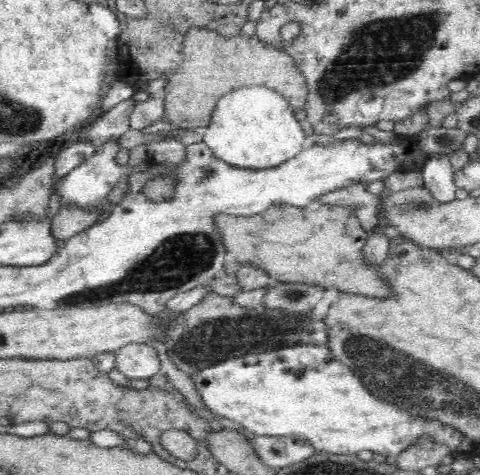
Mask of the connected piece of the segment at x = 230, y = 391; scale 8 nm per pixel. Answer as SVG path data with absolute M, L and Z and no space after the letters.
M288 346L286 350L226 359L208 366L206 370L192 372L189 376L210 412L230 419L254 435L303 438L311 442L320 453L357 454L360 450L370 450L384 454L384 457L396 456L420 434L432 434L437 442L445 442L451 450L460 444L462 433L452 425L444 425L438 421L418 422L418 418L410 418L410 414L398 410L398 406L390 406L390 402L380 402L378 398L374 398L364 383L360 382L360 378L352 370L348 370L349 366L334 360L330 352L323 346Z

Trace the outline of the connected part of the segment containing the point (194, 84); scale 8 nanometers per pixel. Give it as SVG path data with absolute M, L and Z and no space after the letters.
M190 29L183 38L183 62L167 80L165 86L165 116L164 119L182 129L195 129L203 131L211 123L217 102L229 92L247 86L266 86L275 90L288 101L292 110L303 109L309 93L305 76L298 69L293 58L274 48L265 45L256 36L245 34L226 36L217 30Z

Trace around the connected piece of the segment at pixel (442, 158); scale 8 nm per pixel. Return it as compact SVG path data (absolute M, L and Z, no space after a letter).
M442 153L428 155L420 171L424 186L438 203L446 204L457 199L453 179L455 172L452 170L448 155Z

